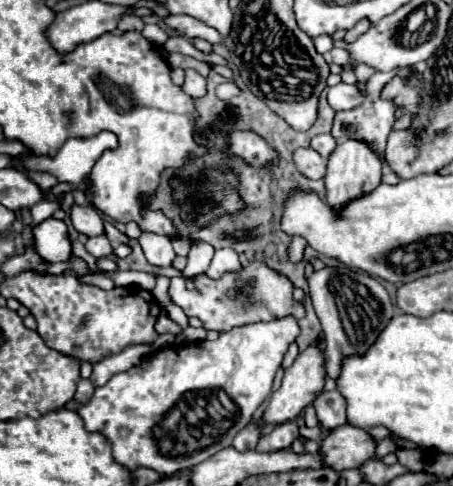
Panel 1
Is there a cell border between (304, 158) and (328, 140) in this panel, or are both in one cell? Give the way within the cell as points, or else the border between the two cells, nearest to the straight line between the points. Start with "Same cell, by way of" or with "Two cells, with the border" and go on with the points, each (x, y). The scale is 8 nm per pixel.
Two cells, with the border (309, 148), (312, 148), (314, 149), (314, 151), (320, 153), (322, 157), (327, 158)

